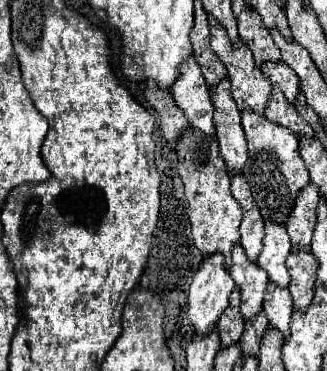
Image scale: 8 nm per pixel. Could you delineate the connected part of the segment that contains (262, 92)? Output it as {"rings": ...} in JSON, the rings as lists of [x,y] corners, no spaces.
{"rings":[[[210,19],[210,29],[212,29],[212,35],[210,35],[210,47],[212,51],[220,57],[220,61],[226,65],[228,69],[228,79],[232,83],[232,97],[238,105],[238,111],[252,111],[260,117],[264,117],[264,107],[268,105],[270,101],[270,93],[272,93],[272,85],[268,83],[268,79],[262,75],[262,71],[254,65],[254,59],[252,59],[252,51],[240,41],[236,47],[230,45],[228,41],[228,35],[226,35],[226,29],[216,21],[216,19]]]}

